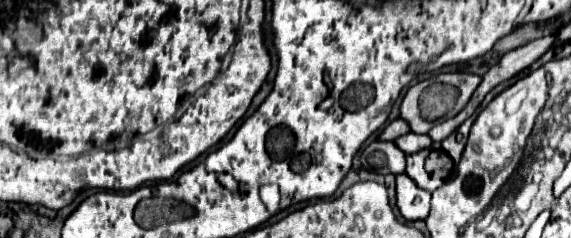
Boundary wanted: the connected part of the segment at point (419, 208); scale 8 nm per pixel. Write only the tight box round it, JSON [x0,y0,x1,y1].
[396,174,430,220]

